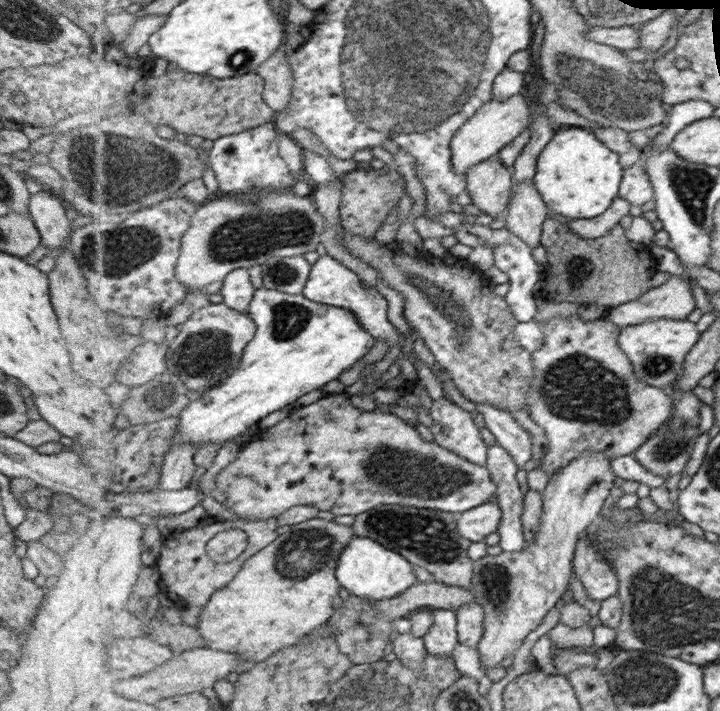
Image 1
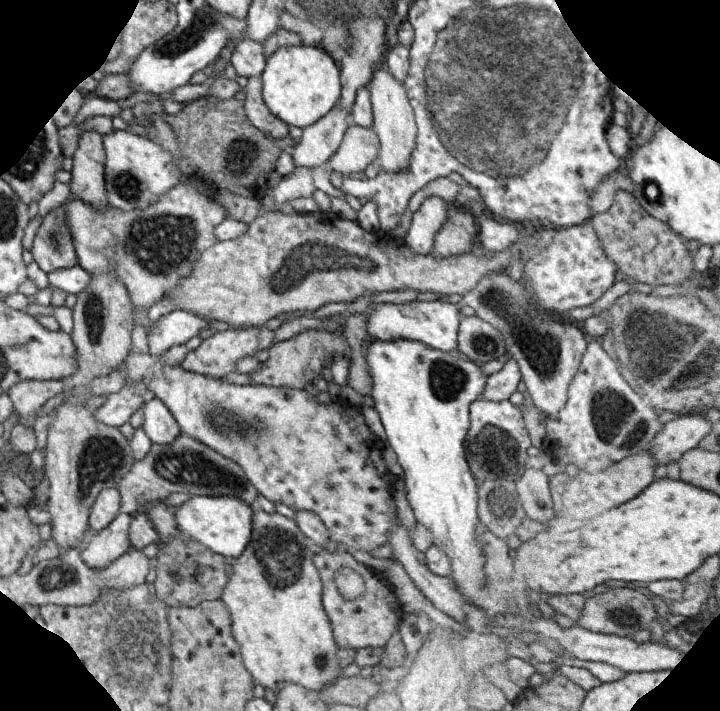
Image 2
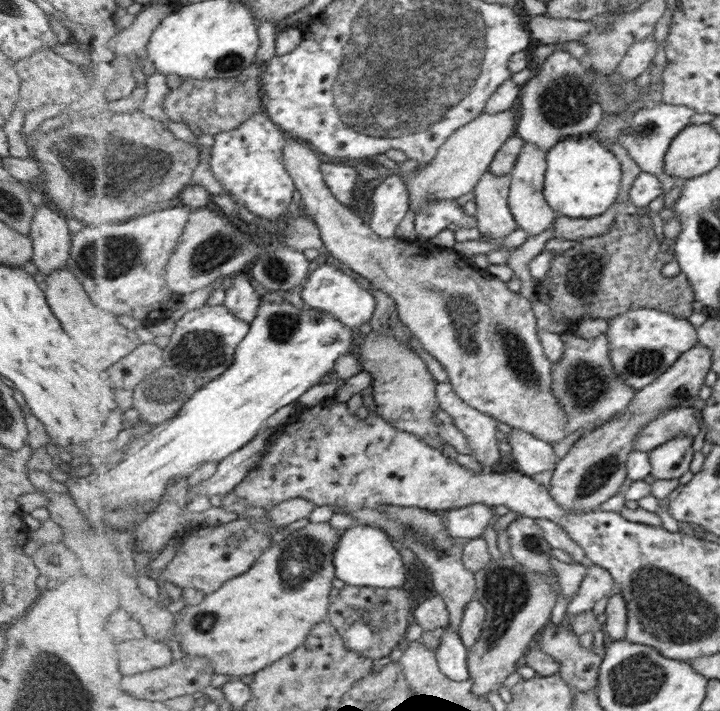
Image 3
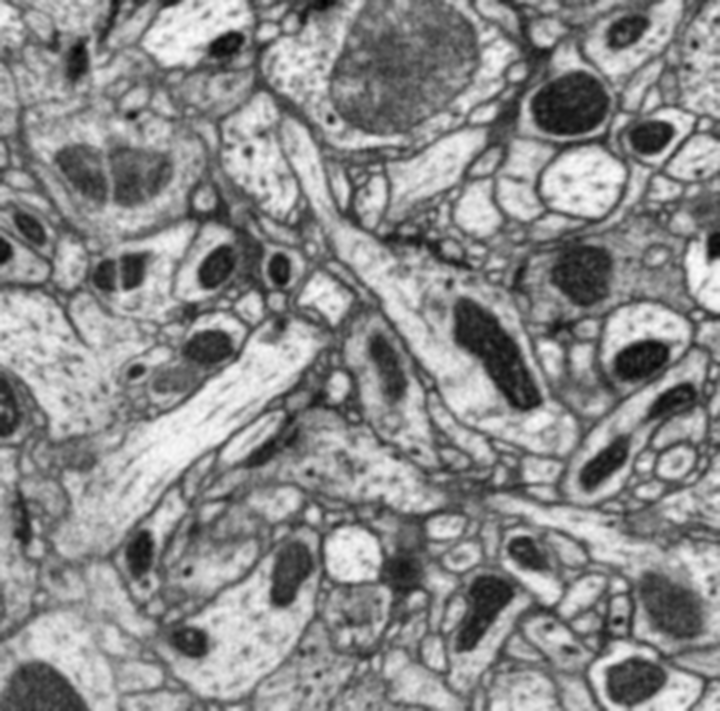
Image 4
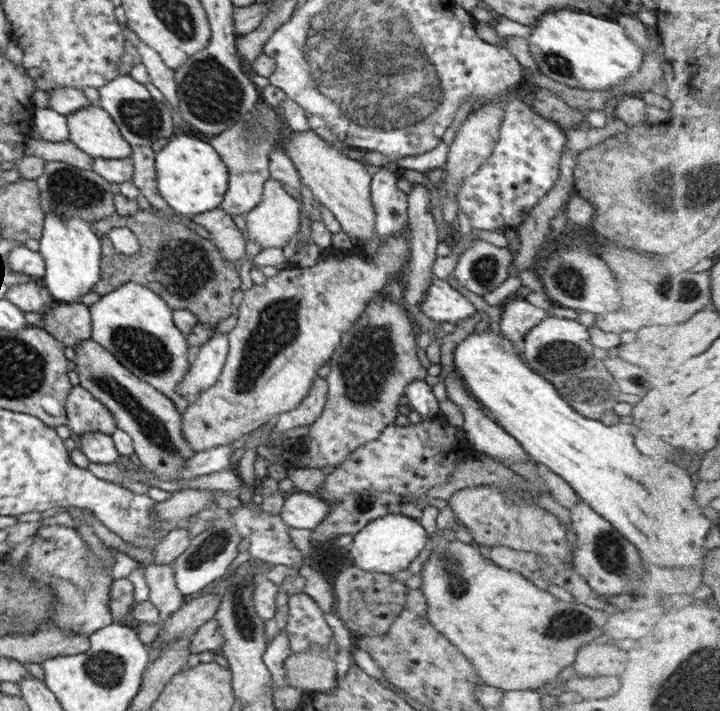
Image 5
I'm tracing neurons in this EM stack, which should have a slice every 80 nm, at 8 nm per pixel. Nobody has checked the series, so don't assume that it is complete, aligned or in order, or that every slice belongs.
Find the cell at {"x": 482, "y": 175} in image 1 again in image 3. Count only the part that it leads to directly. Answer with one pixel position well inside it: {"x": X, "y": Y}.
{"x": 492, "y": 198}

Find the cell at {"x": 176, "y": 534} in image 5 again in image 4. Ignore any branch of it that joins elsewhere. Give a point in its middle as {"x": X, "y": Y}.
{"x": 574, "y": 556}

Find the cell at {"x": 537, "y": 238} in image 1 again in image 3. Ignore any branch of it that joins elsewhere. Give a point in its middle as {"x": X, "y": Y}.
{"x": 533, "y": 214}

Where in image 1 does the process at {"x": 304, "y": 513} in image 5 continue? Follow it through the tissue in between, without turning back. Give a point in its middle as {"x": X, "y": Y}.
{"x": 475, "y": 525}

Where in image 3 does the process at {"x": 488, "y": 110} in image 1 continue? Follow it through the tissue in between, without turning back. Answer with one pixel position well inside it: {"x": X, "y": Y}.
{"x": 468, "y": 156}

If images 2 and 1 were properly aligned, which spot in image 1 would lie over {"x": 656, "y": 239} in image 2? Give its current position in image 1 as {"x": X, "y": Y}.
{"x": 204, "y": 92}

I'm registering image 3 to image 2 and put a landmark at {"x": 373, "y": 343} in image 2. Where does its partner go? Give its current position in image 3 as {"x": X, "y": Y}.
{"x": 362, "y": 337}

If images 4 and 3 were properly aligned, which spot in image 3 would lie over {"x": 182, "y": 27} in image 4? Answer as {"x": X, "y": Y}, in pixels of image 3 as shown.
{"x": 182, "y": 40}

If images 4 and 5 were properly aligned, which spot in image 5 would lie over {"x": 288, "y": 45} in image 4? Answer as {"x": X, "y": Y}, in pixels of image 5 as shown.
{"x": 488, "y": 55}

